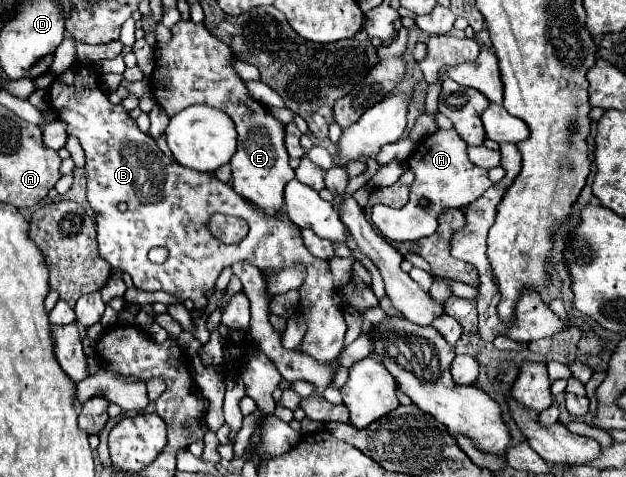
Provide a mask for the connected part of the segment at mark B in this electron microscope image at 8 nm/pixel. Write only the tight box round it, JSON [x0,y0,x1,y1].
[49,63,347,365]

